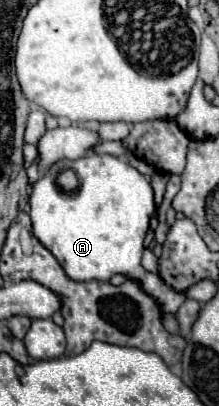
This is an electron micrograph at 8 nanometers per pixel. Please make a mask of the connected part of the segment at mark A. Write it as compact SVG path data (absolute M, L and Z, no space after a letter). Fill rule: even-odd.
M87 154L79 160L63 160L57 162L47 170L43 178L31 188L31 220L33 220L33 234L37 240L57 258L61 268L71 280L89 282L89 280L109 280L113 274L125 274L127 278L143 284L143 290L155 298L163 312L175 312L183 302L185 294L167 286L159 276L147 276L147 270L141 266L143 254L143 240L149 228L149 218L153 214L153 188L147 176L139 174L127 162L117 160L115 156L107 154ZM63 170L73 170L79 176L79 186L75 190L63 190L57 182Z

